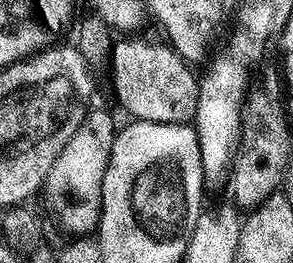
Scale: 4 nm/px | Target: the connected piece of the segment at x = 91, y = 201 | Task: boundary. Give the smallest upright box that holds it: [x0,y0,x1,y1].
[45,110,117,237]

